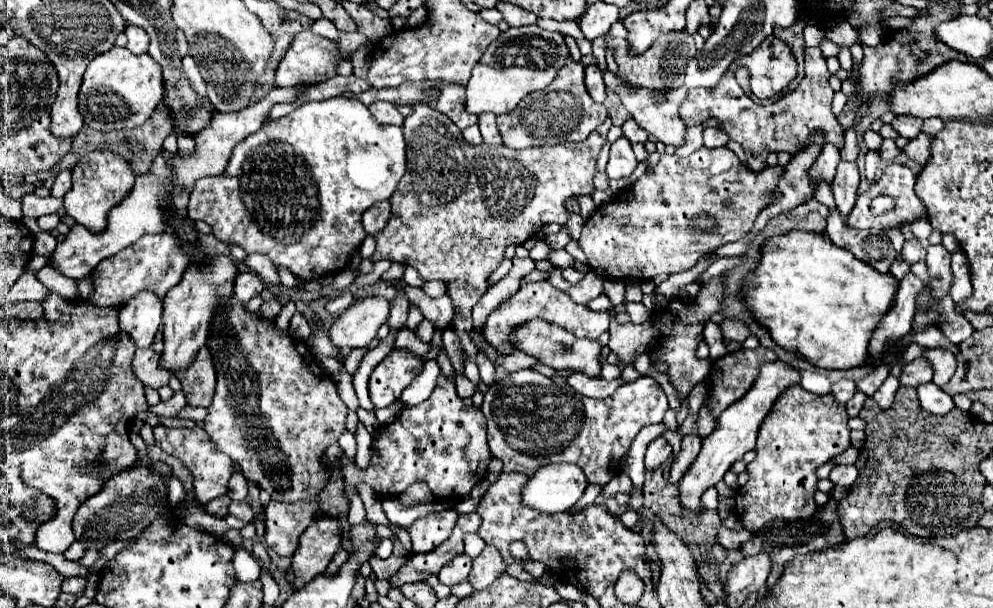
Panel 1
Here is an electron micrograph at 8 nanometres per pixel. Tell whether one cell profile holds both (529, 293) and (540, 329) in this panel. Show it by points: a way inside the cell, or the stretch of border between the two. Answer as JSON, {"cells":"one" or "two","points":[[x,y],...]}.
{"cells":"two","points":[[515,350],[509,339],[512,330],[525,324],[525,321],[534,318],[543,318],[552,324],[561,326],[576,338],[597,341]]}

